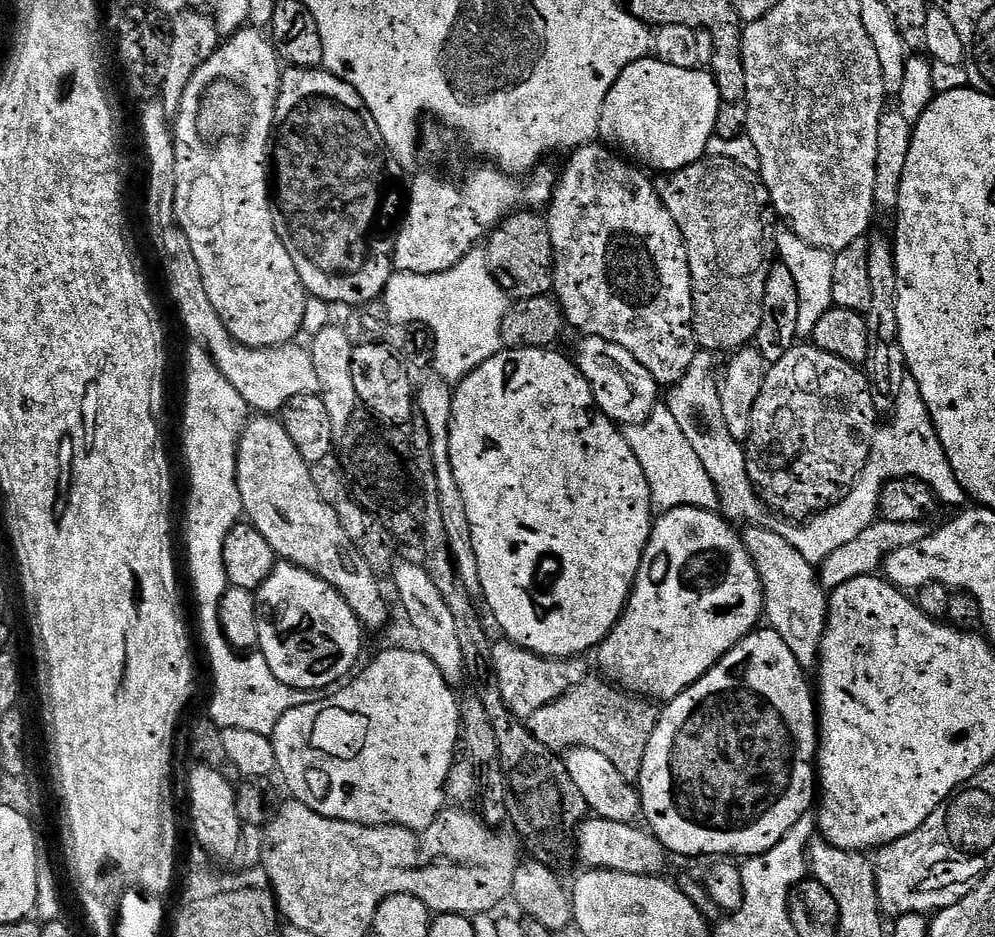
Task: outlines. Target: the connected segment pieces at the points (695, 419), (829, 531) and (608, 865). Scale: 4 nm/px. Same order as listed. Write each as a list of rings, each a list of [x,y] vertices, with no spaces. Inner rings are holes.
[[[695,356],[687,367],[686,374],[669,387],[666,403],[668,409],[678,422],[691,448],[698,454],[702,468],[710,476],[711,484],[716,490],[717,511],[725,520],[737,522],[748,512],[748,494],[744,490],[748,484],[748,471],[744,468],[745,449],[731,438],[722,416],[720,398],[716,392],[717,373],[714,372],[713,357]],[[701,423],[705,428],[700,430]]]
[[[861,475],[839,503],[832,505],[819,515],[811,517],[803,524],[792,527],[794,529],[790,532],[787,531],[785,533],[787,542],[811,565],[822,564],[834,550],[860,539],[861,534],[867,532],[871,524],[877,523],[880,490],[883,488],[884,482],[885,480],[876,480],[876,476],[872,476],[872,480],[868,480]]]
[[[585,819],[574,832],[576,844],[580,847],[580,860],[584,863],[585,869],[638,874],[639,876],[654,876],[663,873],[665,853],[661,849],[659,840],[652,835],[651,831],[643,827],[642,829],[636,828],[635,823],[588,819]]]

